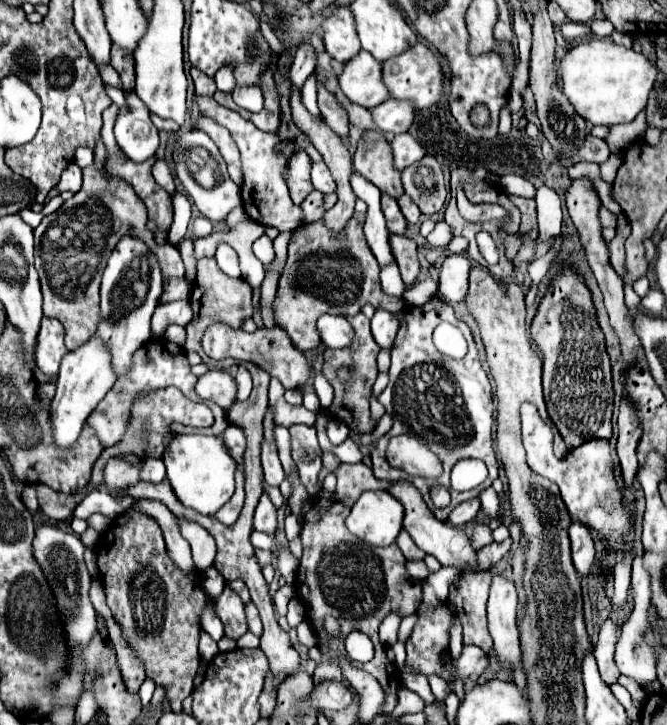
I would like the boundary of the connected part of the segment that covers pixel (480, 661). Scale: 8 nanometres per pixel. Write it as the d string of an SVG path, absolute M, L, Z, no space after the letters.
M465 645L463 653L457 661L453 661L457 677L469 677L469 675L483 675L489 667L489 653L485 653L477 645Z

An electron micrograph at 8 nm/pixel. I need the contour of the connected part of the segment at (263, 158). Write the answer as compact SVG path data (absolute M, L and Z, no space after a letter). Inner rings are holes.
M195 97L195 101L201 113L209 115L211 119L215 119L217 123L229 129L231 137L235 139L241 151L241 169L243 169L241 197L243 197L245 213L263 227L275 227L279 231L295 231L303 221L303 211L289 197L285 173L287 173L289 157L299 149L297 143L293 139L281 139L277 133L267 133L257 129L251 121L243 119L237 111L219 105L213 97ZM277 147L281 147L281 153L275 153Z

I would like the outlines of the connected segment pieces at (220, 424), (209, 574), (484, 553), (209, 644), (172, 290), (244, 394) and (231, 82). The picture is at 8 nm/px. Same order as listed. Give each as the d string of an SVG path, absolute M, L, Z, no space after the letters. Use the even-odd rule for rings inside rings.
M205 401L205 405L213 411L213 415L215 415L215 423L211 425L211 427L207 427L207 429L201 429L199 433L203 433L203 435L221 435L227 427L229 427L229 421L227 421L227 413L221 409L221 407L217 407L215 403L209 403L209 401Z
M209 567L209 569L205 571L203 587L205 587L209 599L215 599L217 595L221 595L221 591L223 591L223 587L225 587L225 579L221 577L221 573L219 573L215 567Z
M505 539L503 543L491 543L483 549L477 551L477 571L485 571L485 569L491 569L495 563L499 563L505 553L511 549L511 543L513 539Z
M201 631L201 639L199 639L199 655L201 657L213 657L217 655L219 649L217 649L217 643L213 639L209 639L209 635L205 631Z
M169 277L165 281L165 289L163 289L163 295L161 295L161 301L167 303L167 301L177 301L177 299L183 299L183 297L189 297L189 285L183 277Z
M239 365L239 371L237 371L235 379L239 383L239 391L237 391L239 395L237 397L239 397L239 401L245 401L249 397L249 393L251 393L251 375L243 365Z
M225 66L221 68L215 74L215 83L217 89L224 92L231 92L235 87L235 79L232 72L231 66Z

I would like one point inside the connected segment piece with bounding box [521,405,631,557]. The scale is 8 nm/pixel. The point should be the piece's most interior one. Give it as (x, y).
(588, 487)

